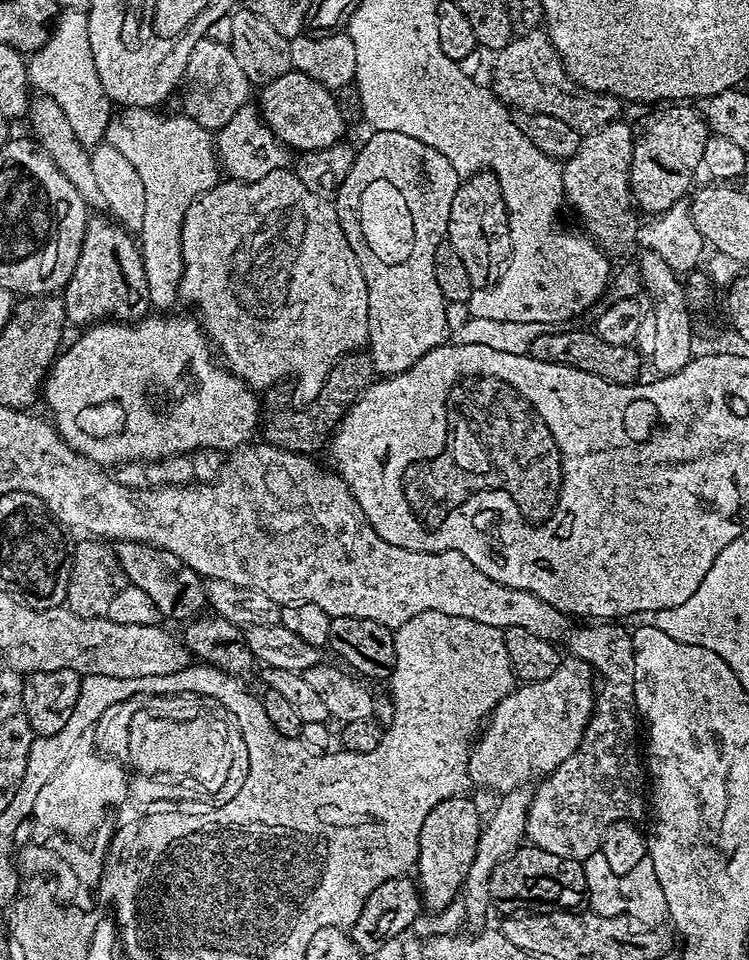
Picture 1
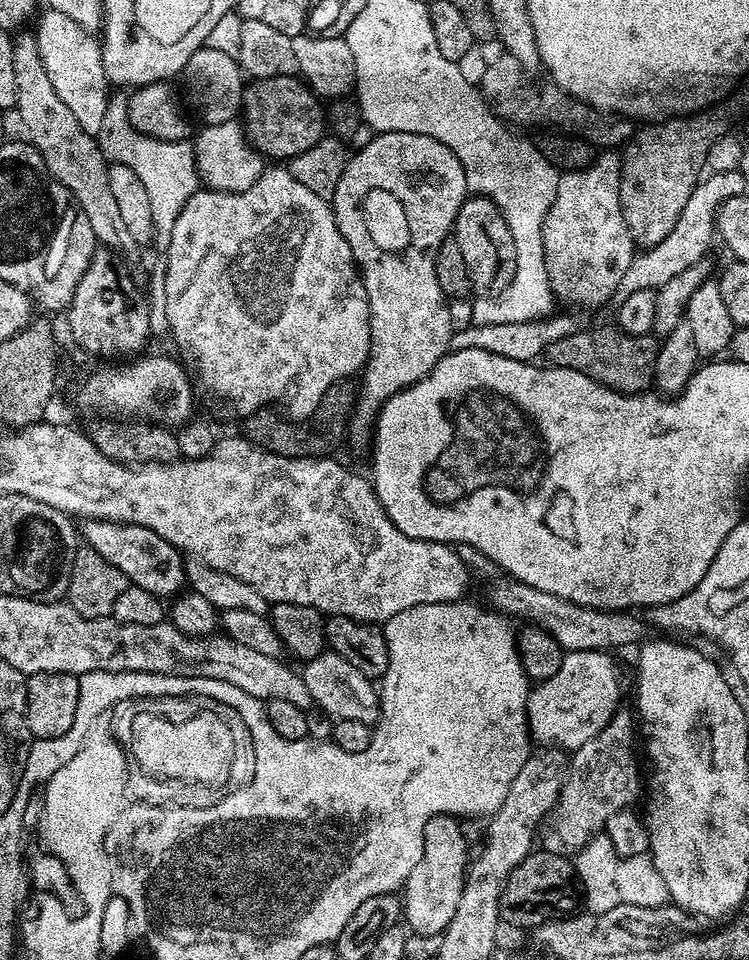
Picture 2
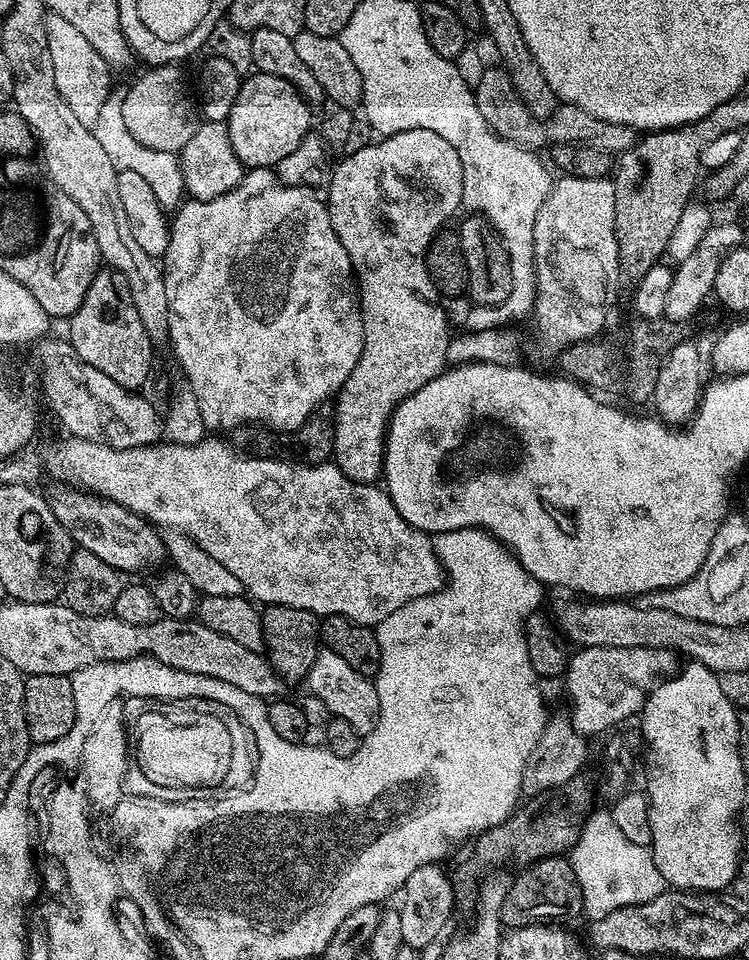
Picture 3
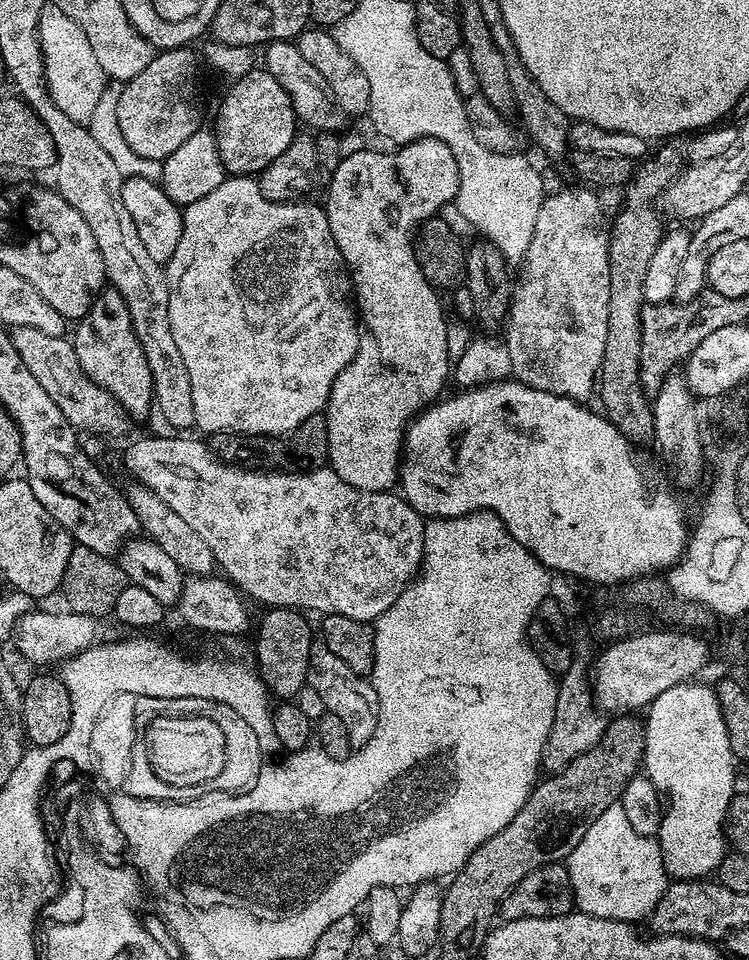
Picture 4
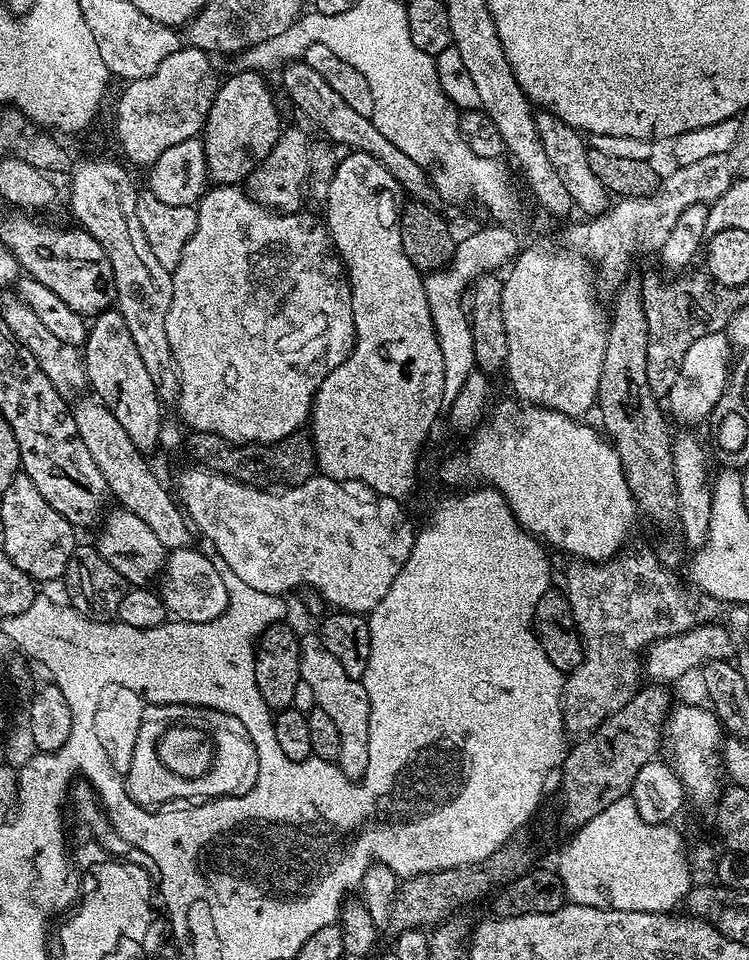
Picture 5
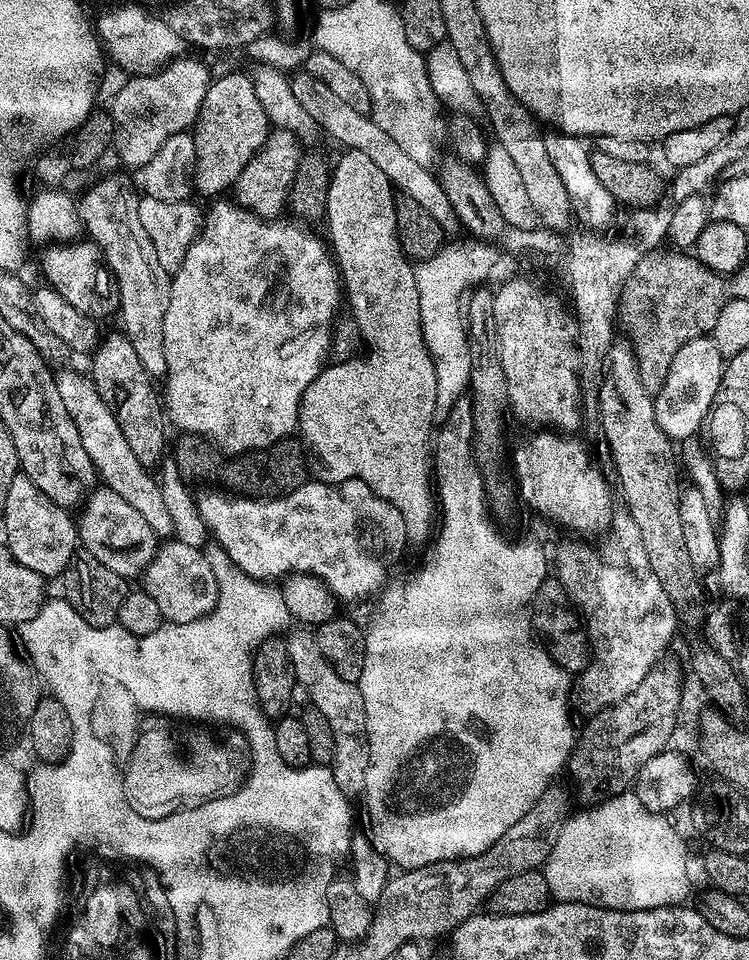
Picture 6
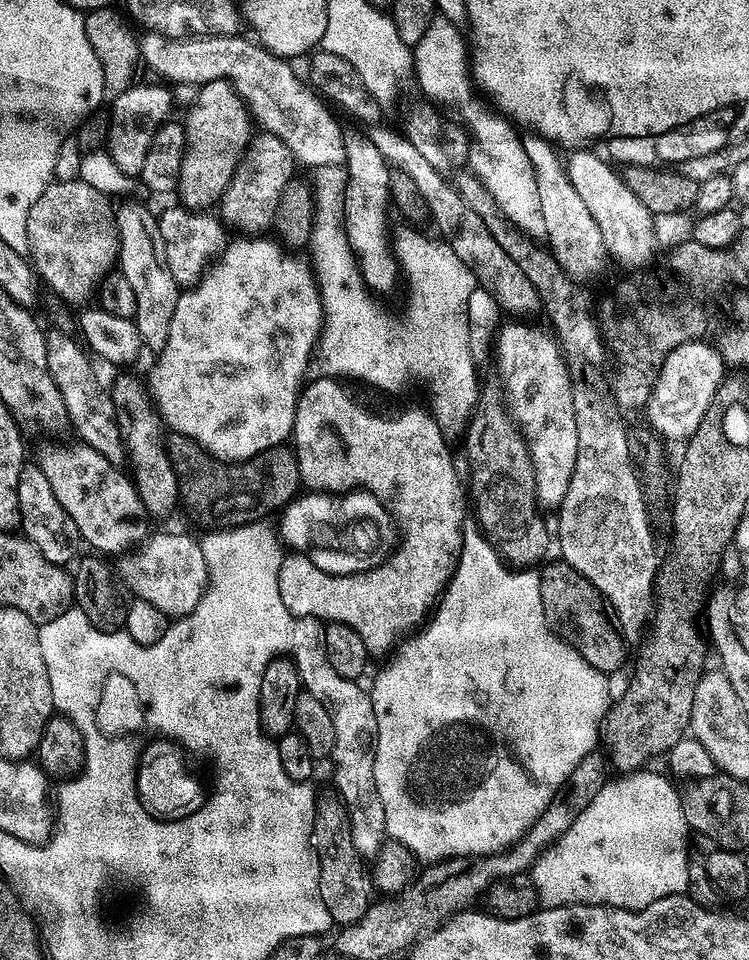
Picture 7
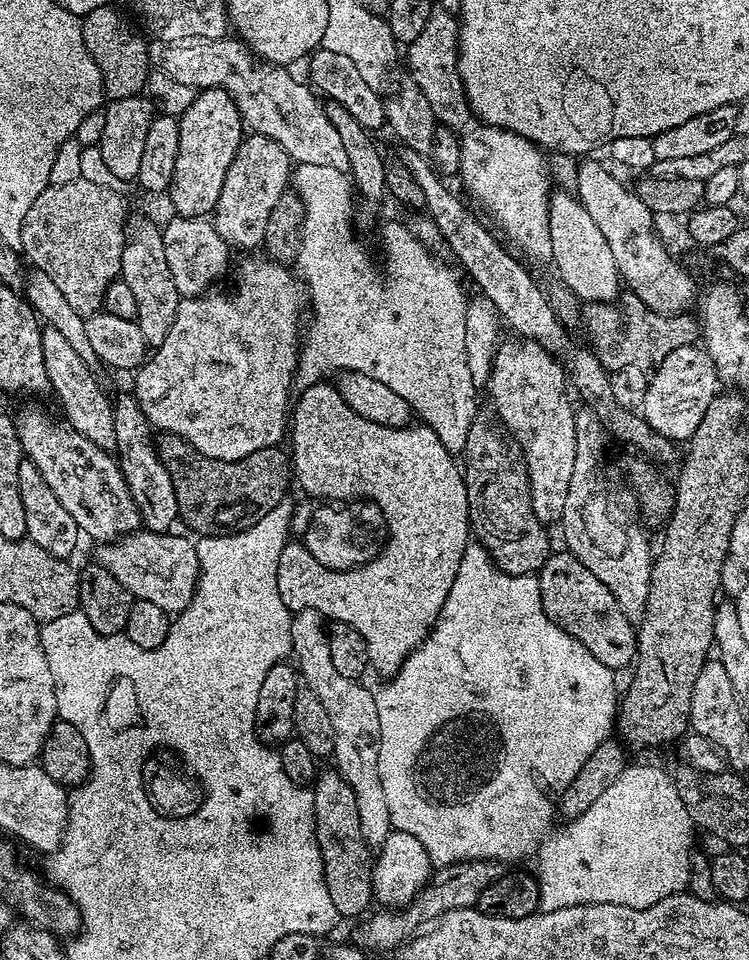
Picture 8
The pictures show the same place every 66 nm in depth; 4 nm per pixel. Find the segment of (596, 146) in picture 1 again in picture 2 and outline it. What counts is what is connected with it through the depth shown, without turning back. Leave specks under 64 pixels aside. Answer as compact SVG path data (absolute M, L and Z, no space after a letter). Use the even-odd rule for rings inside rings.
M601 151L591 164L561 175L554 202L550 210L544 213L542 246L552 294L561 305L577 304L580 308L596 308L599 304L607 305L611 301L615 287L634 255L634 241L626 226L626 218L622 218L620 156L615 151Z

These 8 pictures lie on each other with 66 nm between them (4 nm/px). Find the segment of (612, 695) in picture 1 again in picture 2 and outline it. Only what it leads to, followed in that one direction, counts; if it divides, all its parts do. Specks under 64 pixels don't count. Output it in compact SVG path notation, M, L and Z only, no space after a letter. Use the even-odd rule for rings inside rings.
M617 710L612 715L612 721L598 733L590 742L575 749L570 756L570 767L567 769L564 785L560 796L550 813L552 828L556 836L571 850L579 850L603 829L610 814L618 814L618 810L635 805L640 796L640 760L636 757L636 728L632 725L631 711Z

